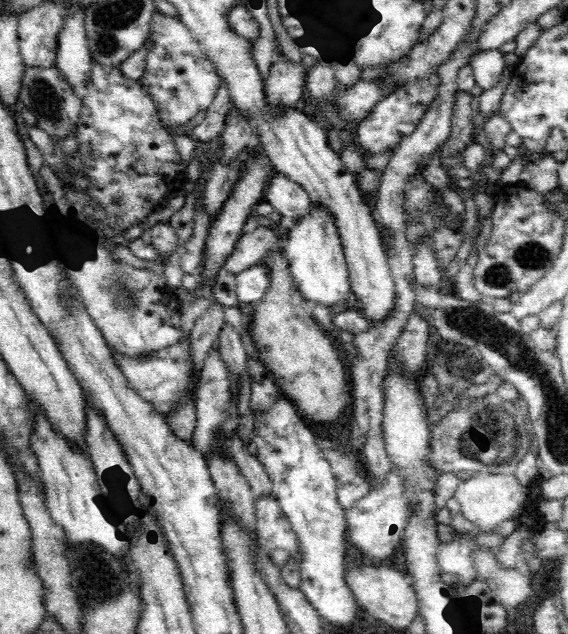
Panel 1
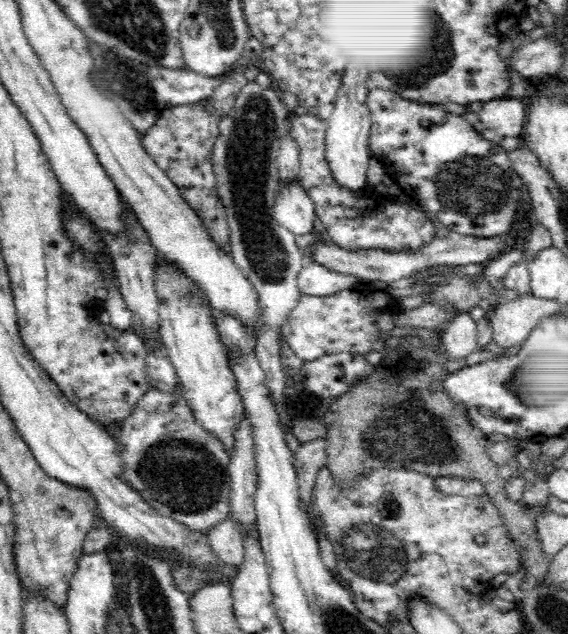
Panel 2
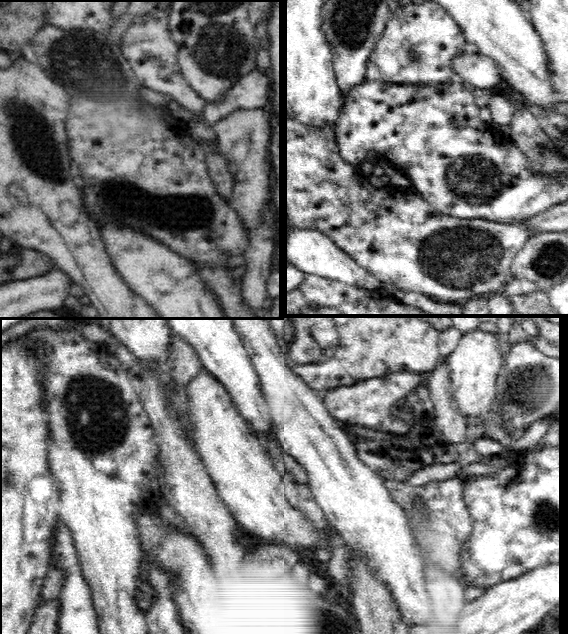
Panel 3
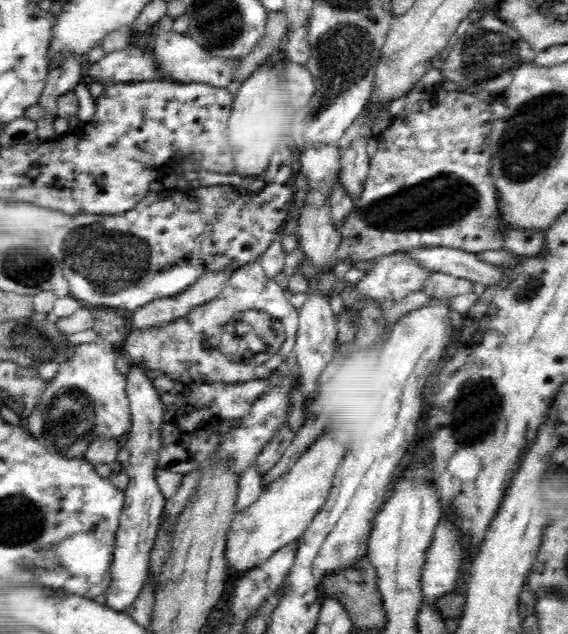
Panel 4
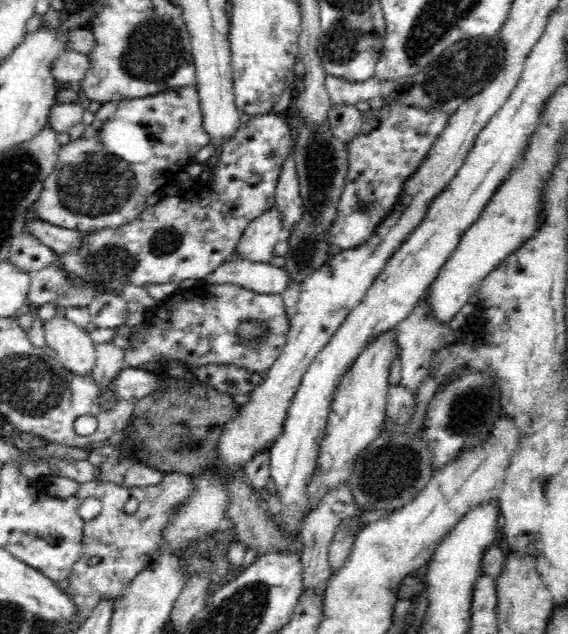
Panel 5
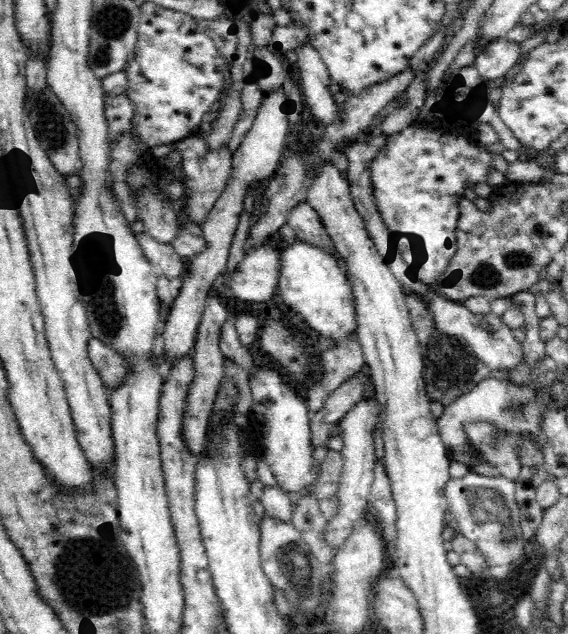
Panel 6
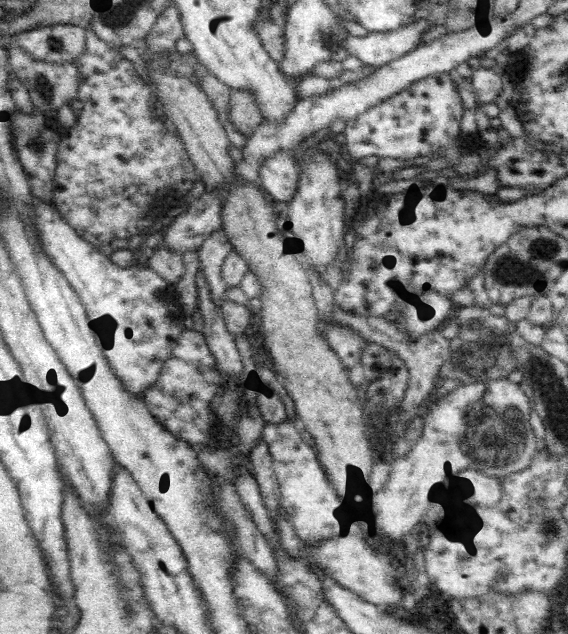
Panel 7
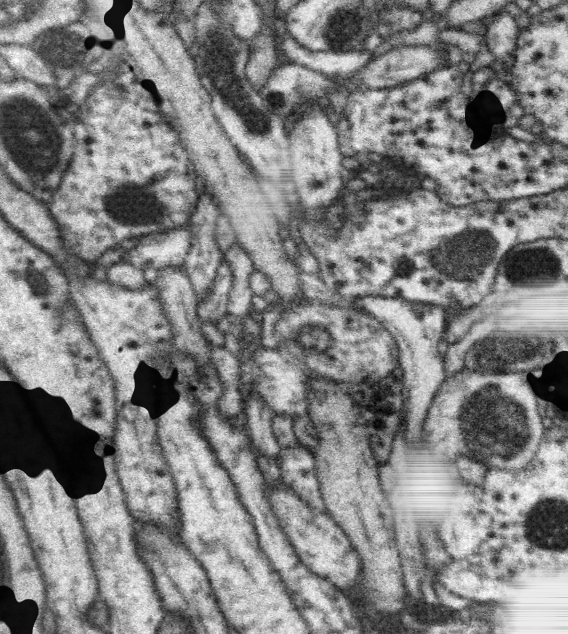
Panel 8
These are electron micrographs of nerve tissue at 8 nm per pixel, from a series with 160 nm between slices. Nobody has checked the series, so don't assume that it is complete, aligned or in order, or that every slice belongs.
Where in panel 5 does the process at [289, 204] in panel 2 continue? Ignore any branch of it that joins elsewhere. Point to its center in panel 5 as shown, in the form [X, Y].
[257, 243]

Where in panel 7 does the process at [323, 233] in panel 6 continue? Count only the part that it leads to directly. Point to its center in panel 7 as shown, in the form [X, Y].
[278, 176]

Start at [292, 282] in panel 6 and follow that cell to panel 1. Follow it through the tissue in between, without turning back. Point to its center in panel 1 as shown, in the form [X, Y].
[314, 251]

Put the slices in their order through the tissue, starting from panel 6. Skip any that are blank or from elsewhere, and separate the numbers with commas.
6, 1, 7, 8, 4, 3, 5, 2

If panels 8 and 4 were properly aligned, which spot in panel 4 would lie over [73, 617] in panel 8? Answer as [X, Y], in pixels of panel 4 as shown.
[494, 617]

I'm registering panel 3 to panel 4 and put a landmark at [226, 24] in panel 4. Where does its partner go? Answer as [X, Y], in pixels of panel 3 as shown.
[343, 21]

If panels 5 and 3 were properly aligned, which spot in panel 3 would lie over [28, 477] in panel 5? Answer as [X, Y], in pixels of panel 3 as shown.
[529, 478]

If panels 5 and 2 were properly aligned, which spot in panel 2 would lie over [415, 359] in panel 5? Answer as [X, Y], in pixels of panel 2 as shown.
[152, 359]

